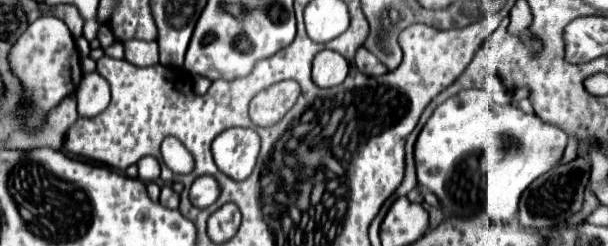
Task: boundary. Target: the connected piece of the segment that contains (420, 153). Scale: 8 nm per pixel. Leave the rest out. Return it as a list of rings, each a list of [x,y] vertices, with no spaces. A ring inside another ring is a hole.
[[[507,16],[478,49],[460,79],[442,91],[422,113],[406,140],[405,174],[392,199],[406,195],[416,187],[418,179],[420,187],[438,195],[442,211],[450,217],[486,211],[492,221],[514,221],[522,191],[558,165],[568,139],[566,133],[536,115],[526,115],[518,107],[503,105],[500,101],[505,87],[496,71],[497,49],[493,49],[494,52],[491,49],[506,38],[509,23]],[[492,97],[500,105],[496,105]]]

